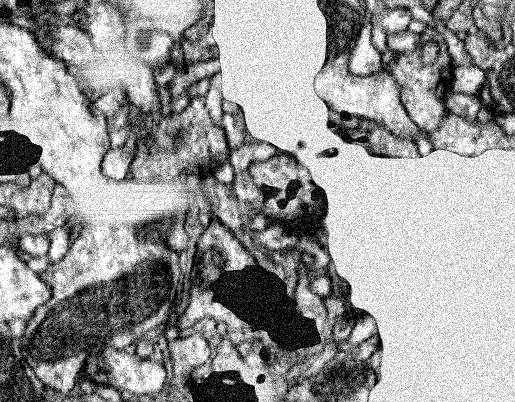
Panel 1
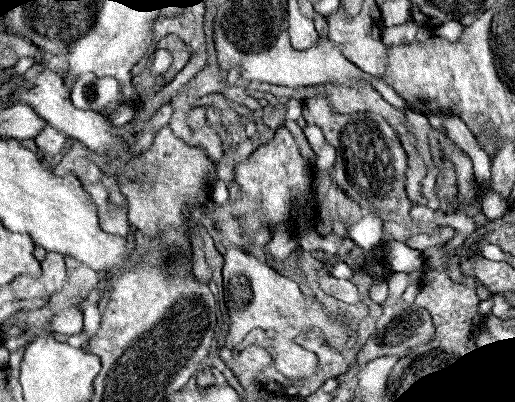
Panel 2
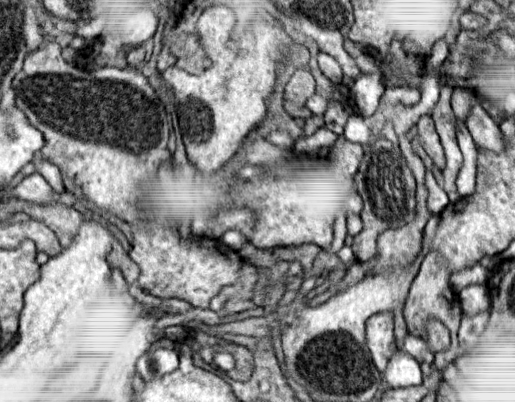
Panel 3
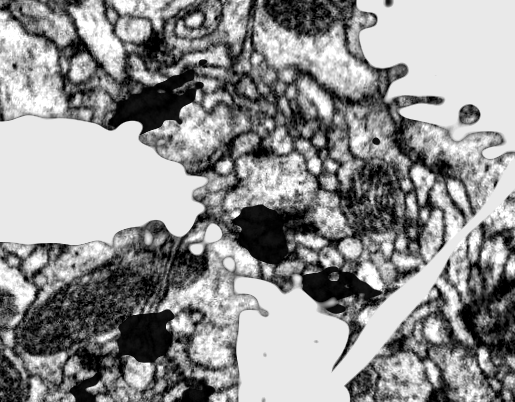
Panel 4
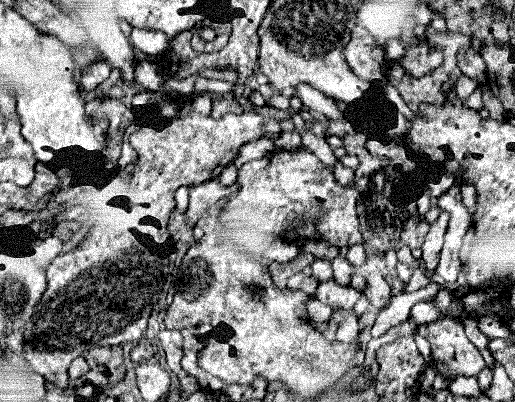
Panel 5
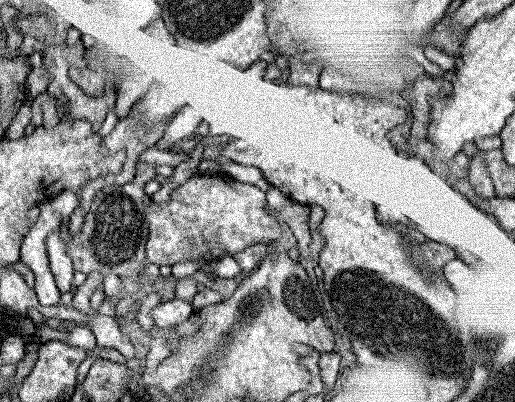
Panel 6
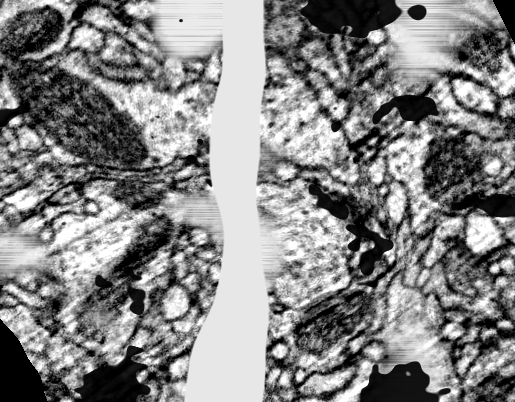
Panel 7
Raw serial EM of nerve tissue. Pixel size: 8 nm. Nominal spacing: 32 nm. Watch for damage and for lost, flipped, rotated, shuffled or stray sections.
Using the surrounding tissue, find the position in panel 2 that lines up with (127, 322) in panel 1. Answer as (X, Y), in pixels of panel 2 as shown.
(178, 360)

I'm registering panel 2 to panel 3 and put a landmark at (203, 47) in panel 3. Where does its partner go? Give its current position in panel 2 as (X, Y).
(270, 348)

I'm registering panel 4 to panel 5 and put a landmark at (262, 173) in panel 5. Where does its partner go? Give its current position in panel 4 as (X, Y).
(254, 170)

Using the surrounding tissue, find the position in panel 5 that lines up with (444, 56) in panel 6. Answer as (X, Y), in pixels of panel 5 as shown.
(88, 74)

